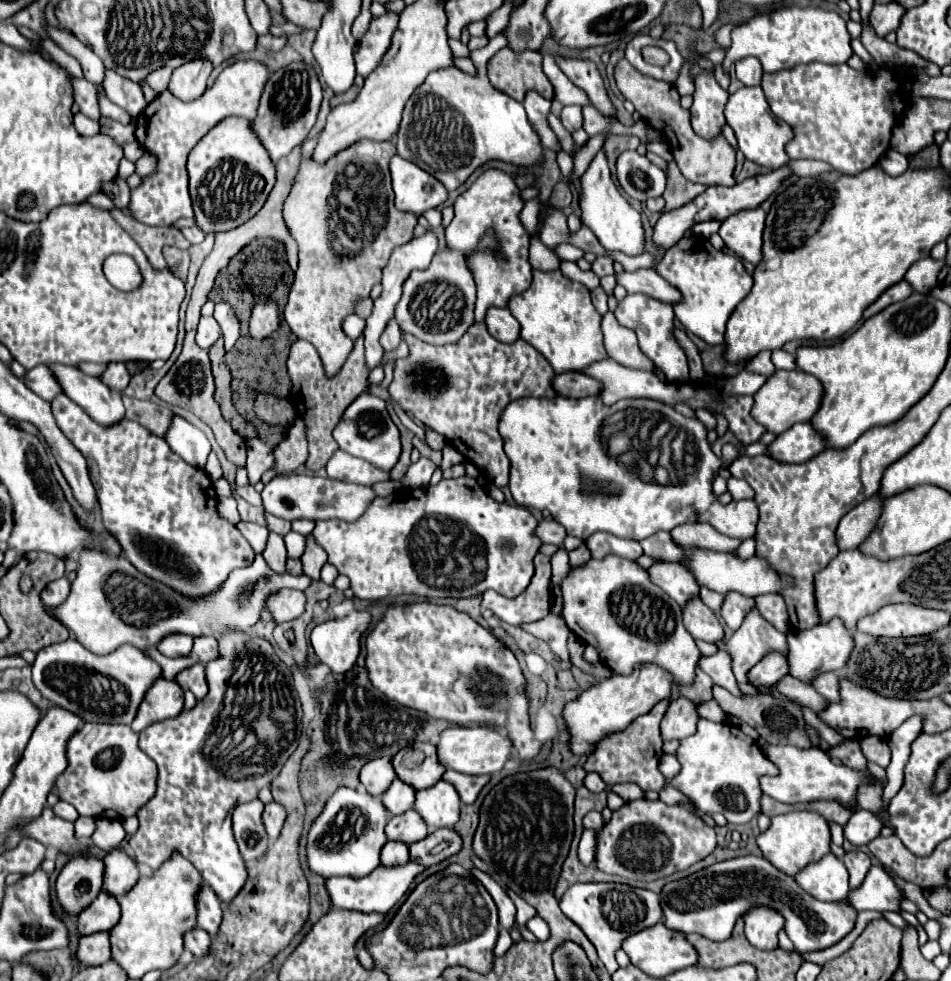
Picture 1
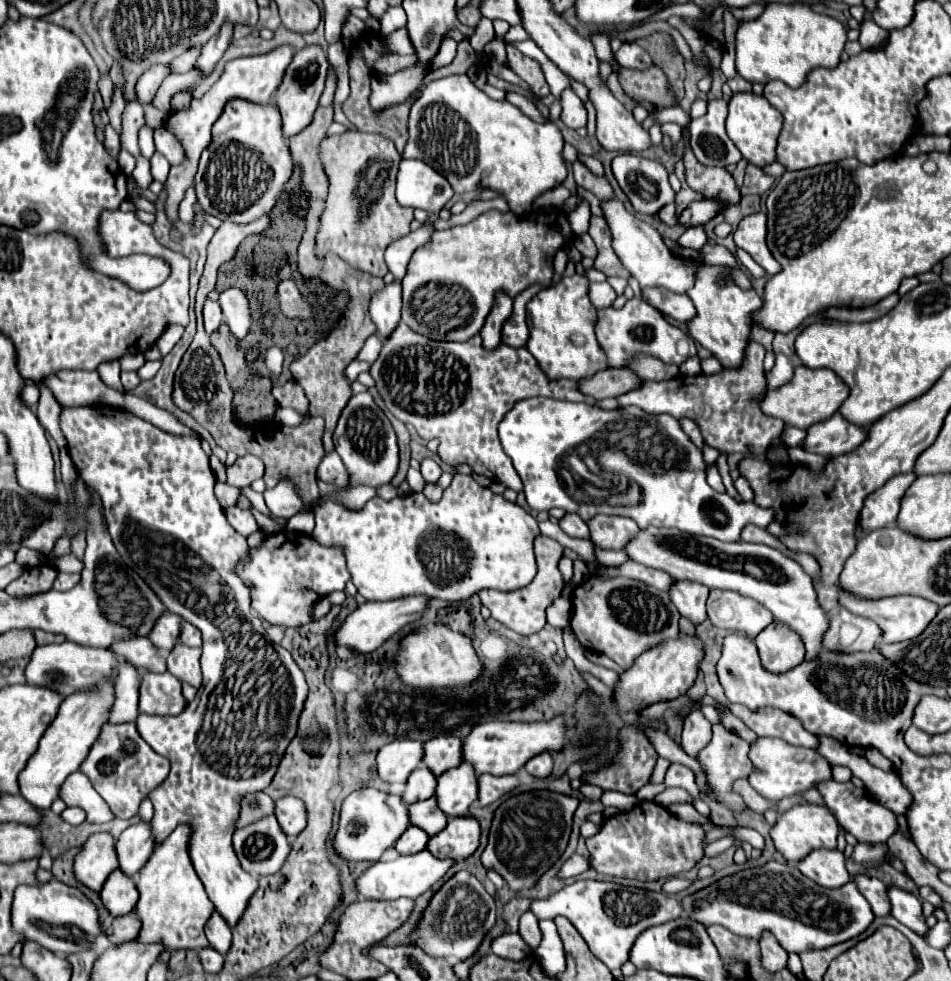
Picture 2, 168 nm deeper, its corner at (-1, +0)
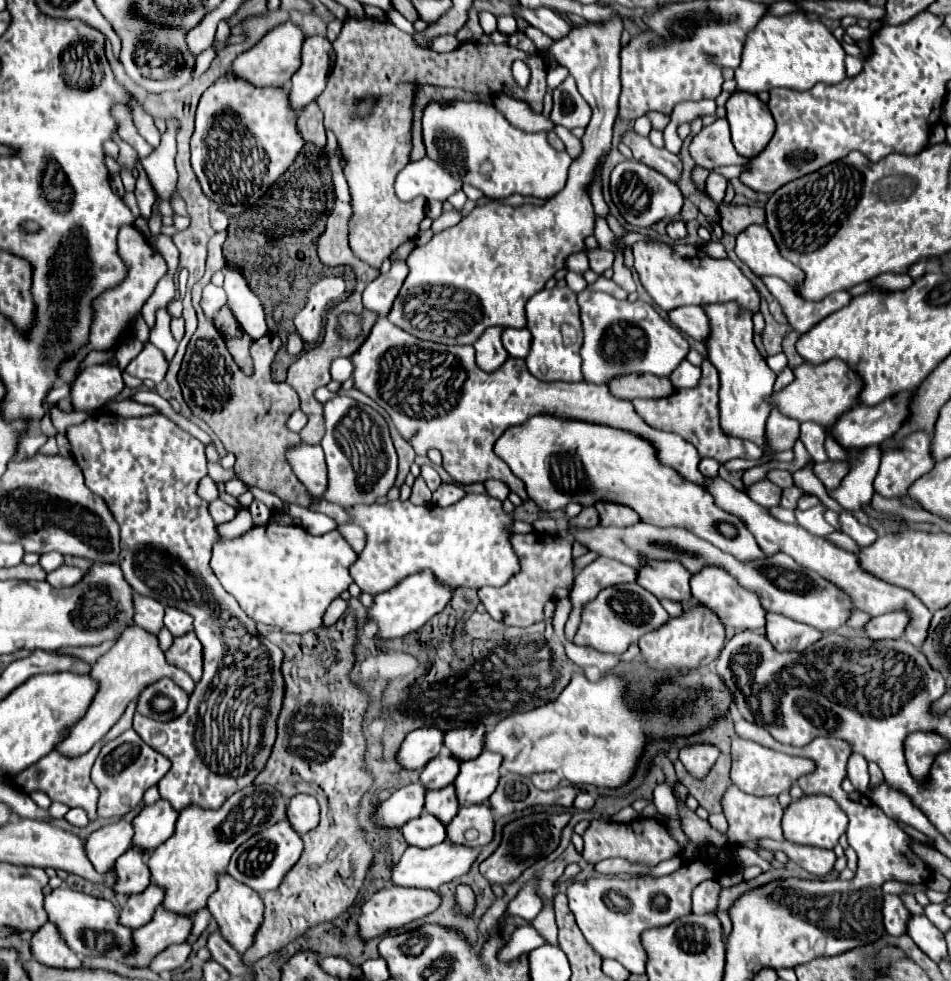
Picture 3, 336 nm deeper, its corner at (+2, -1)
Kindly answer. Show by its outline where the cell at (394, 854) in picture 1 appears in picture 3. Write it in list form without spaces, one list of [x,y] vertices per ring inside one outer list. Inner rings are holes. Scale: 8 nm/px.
[[[422,812],[422,816],[408,820],[402,826],[402,834],[410,846],[430,848],[446,840],[446,826],[434,814]]]

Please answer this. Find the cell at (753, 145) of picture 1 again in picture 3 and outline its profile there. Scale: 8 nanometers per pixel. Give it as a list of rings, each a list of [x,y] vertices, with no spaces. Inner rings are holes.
[[[736,90],[726,102],[726,120],[732,132],[732,144],[744,158],[754,158],[774,134],[774,118],[768,106],[752,92]]]

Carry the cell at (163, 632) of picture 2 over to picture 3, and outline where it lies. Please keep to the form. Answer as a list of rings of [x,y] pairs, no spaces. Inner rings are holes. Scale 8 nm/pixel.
[[[134,594],[134,624],[146,628],[148,632],[158,634],[158,630],[164,626],[162,618],[164,618],[164,606],[148,596],[140,596]]]

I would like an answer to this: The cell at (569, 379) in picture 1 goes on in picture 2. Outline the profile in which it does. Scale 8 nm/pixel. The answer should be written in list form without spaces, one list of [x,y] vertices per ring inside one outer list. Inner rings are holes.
[[[605,369],[589,379],[577,381],[579,391],[593,399],[617,397],[639,385],[639,377],[629,369]]]

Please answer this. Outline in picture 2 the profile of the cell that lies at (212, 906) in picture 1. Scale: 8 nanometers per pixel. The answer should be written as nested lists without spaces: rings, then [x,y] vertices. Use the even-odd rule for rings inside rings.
[[[213,911],[213,915],[209,917],[209,923],[205,925],[205,935],[213,949],[217,949],[221,955],[227,953],[227,949],[231,945],[231,929],[217,911]]]

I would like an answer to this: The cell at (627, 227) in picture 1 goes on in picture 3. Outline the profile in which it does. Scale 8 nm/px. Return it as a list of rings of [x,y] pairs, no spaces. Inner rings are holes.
[[[638,242],[632,248],[636,258],[634,268],[640,276],[640,282],[664,312],[690,304],[704,306],[704,304],[724,304],[724,302],[736,302],[740,310],[746,310],[750,314],[758,312],[760,304],[758,292],[730,258],[722,260],[712,258],[704,252],[704,248],[690,244],[676,244],[676,254],[674,246],[664,242],[648,242],[648,244]]]

